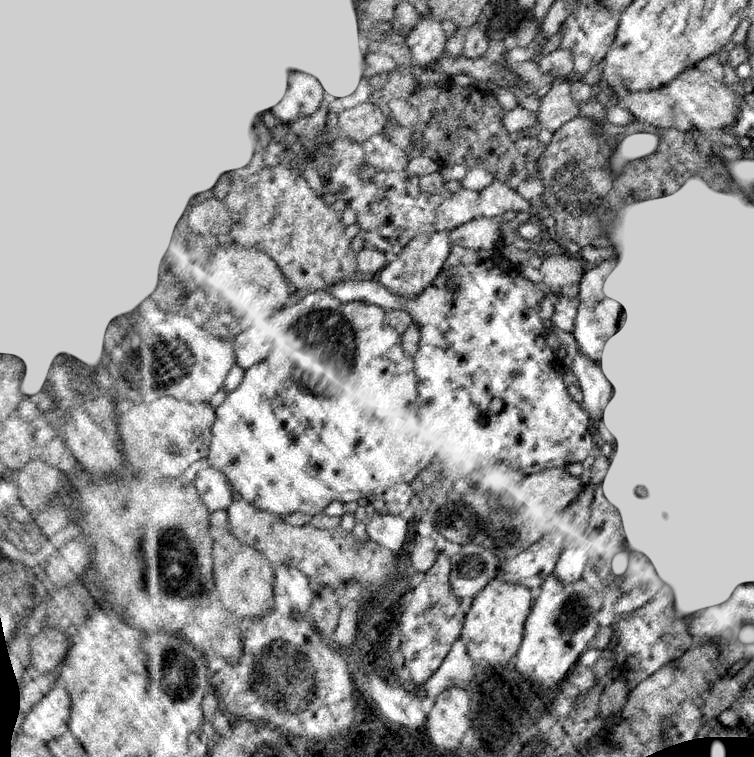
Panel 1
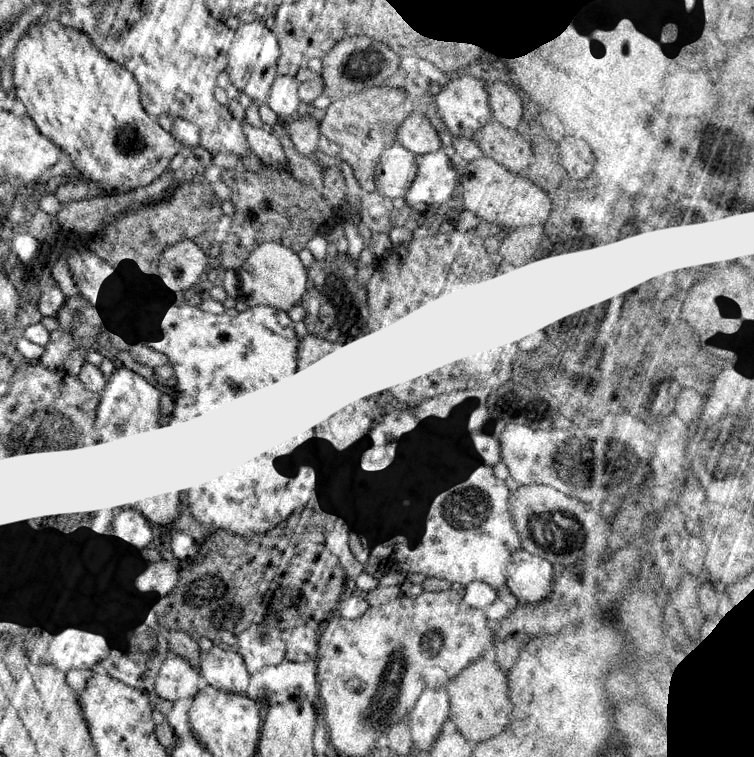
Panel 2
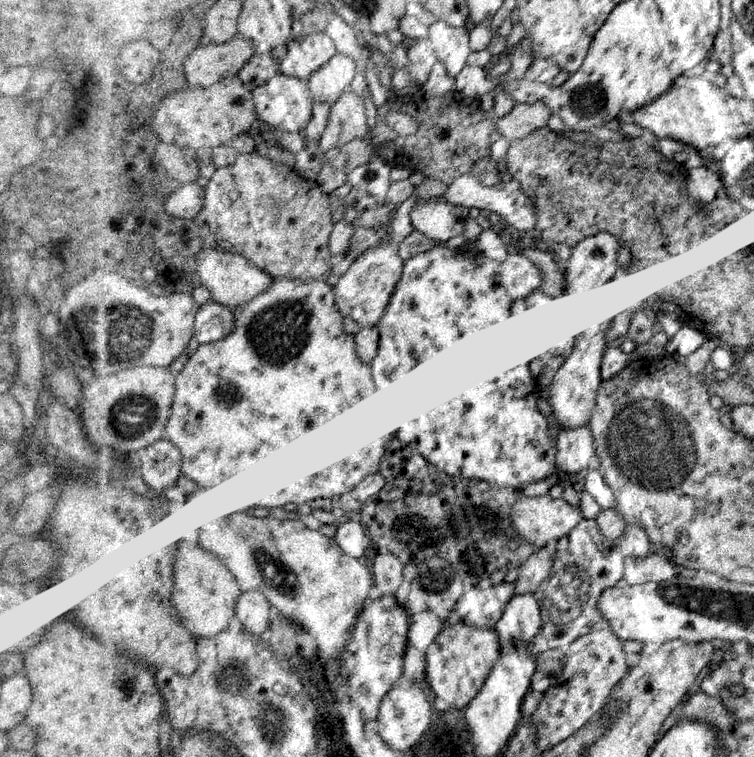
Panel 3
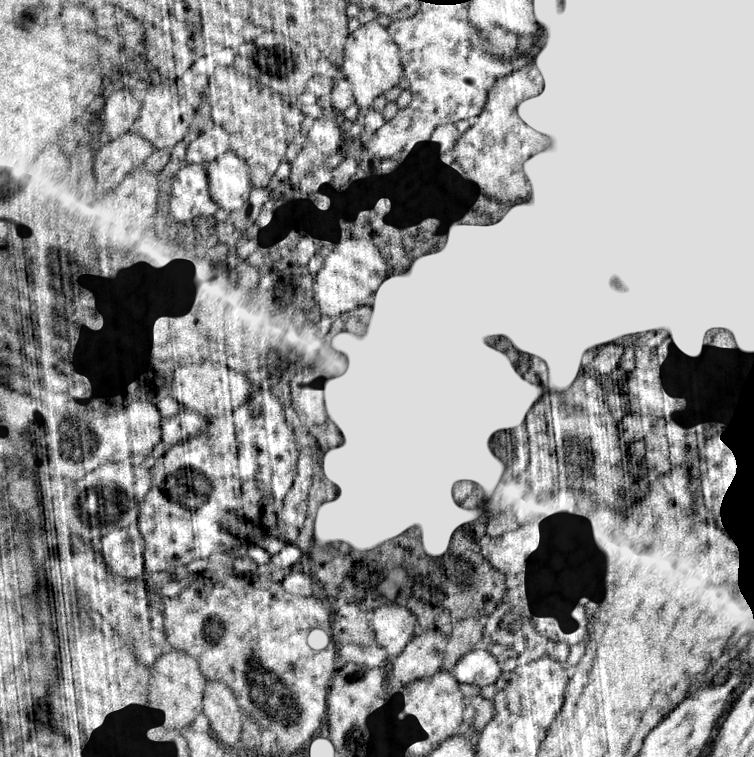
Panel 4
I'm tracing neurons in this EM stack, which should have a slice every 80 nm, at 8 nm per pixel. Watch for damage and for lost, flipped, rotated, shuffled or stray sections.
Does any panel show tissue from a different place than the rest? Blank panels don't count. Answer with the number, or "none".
none

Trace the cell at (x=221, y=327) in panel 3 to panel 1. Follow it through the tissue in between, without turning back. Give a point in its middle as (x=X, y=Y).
(x=255, y=345)

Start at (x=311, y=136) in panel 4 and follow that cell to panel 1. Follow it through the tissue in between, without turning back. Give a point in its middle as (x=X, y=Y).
(x=427, y=42)

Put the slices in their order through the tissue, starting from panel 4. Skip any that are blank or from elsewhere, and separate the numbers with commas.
4, 2, 3, 1

